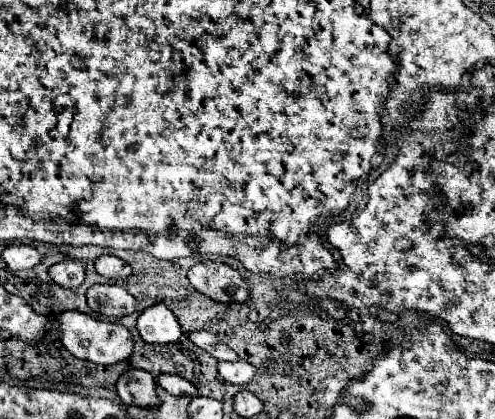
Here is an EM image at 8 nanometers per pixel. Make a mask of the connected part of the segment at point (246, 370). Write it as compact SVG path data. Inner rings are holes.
M220 361L218 363L218 371L220 375L228 381L228 383L234 383L234 385L246 385L254 379L256 375L256 369L254 365L246 363L246 361L236 361L236 363L226 363L226 361Z

